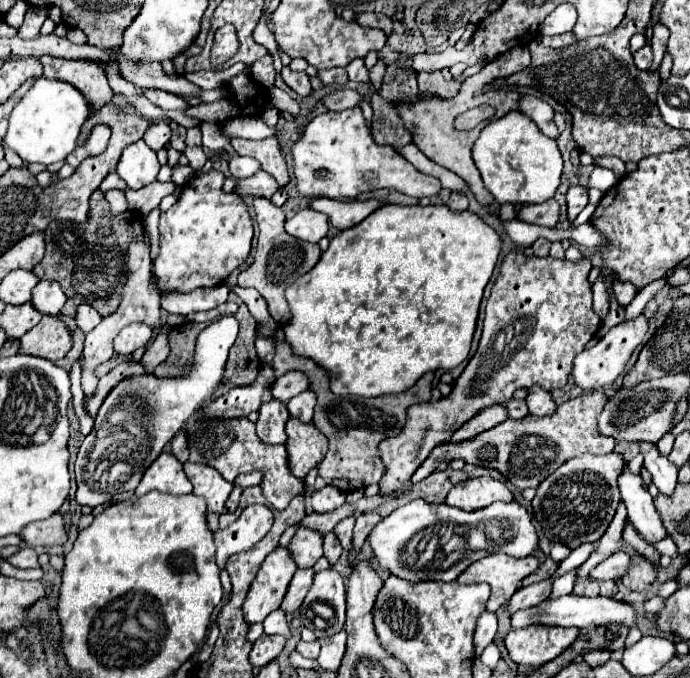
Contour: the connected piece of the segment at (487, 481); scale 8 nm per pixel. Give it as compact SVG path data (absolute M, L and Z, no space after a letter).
M473 477L465 483L455 485L449 491L445 503L451 507L459 507L463 511L477 511L495 501L509 503L513 501L513 495L501 481L495 481L491 477Z

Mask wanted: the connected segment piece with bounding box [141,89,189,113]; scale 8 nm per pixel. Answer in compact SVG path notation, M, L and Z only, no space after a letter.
M143 89L141 91L151 103L155 103L157 107L161 107L161 109L175 109L175 111L181 111L181 113L185 113L185 109L189 107L185 101L181 101L179 97L175 97L175 95L171 95L171 93L167 93L167 91L157 91L157 89Z

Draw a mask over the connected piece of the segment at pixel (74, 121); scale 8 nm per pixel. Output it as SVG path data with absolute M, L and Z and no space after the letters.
M39 77L33 87L21 97L9 115L9 129L3 143L13 149L25 163L53 165L63 161L77 143L83 123L91 117L91 107L85 97L65 81Z

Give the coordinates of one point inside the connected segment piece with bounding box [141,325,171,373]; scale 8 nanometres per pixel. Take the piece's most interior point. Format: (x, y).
(157, 351)

